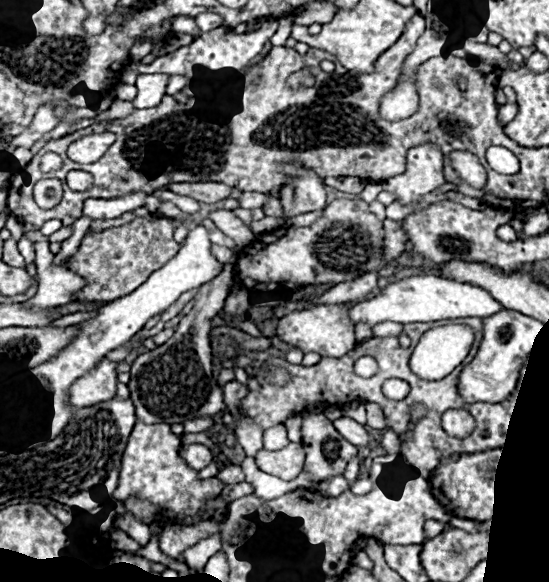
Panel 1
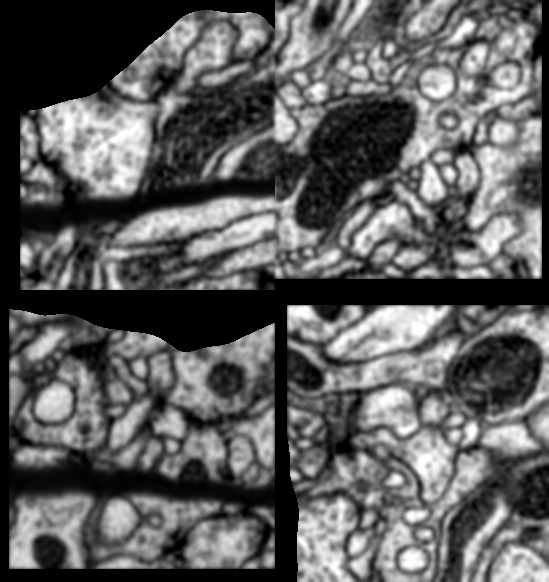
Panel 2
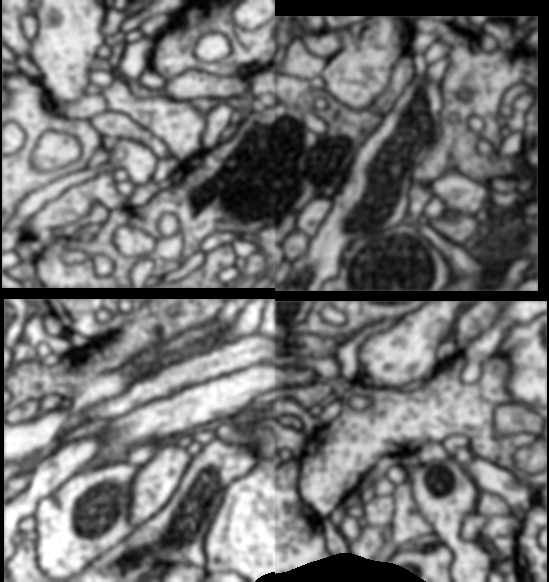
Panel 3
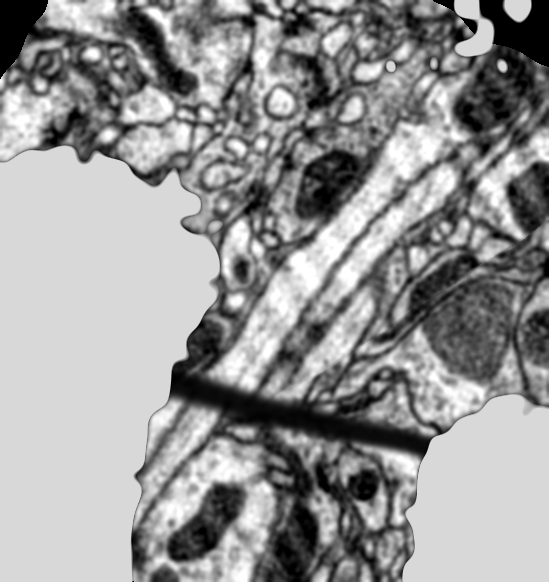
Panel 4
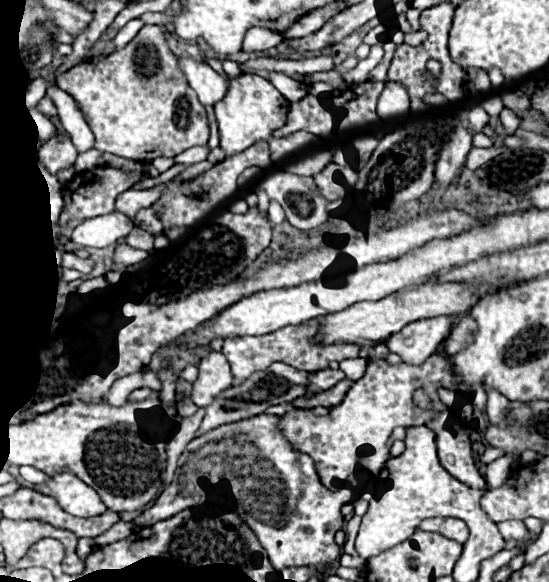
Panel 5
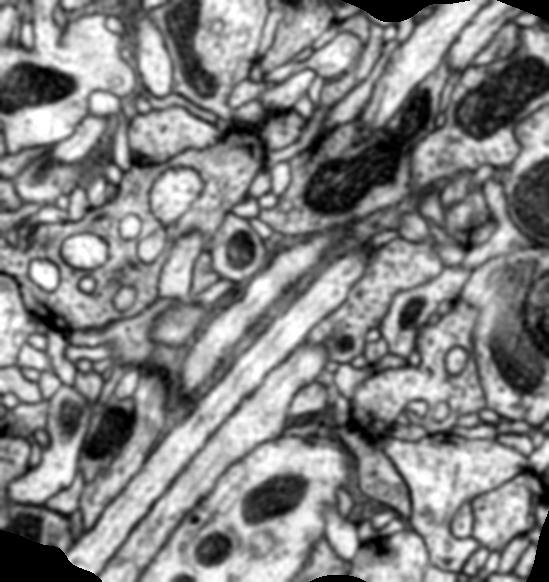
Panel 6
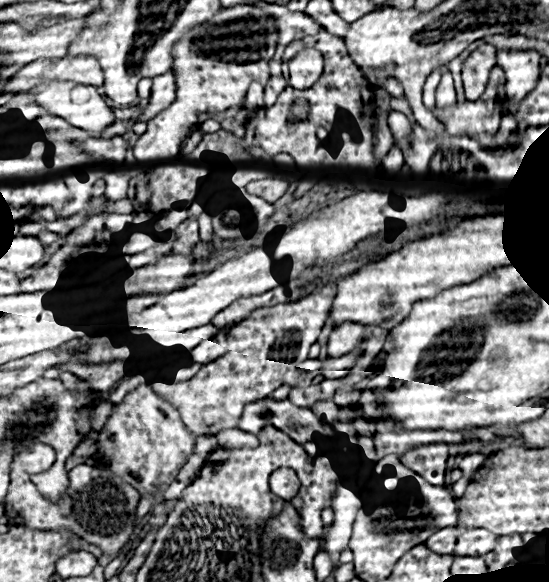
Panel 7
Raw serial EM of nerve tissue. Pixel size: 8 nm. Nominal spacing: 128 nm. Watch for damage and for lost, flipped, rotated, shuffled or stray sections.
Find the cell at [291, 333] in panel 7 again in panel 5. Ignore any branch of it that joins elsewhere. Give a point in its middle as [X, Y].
[297, 347]

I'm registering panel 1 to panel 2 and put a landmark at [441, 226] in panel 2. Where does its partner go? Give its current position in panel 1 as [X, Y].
[138, 41]

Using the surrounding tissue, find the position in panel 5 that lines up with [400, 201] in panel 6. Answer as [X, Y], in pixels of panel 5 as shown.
[187, 319]

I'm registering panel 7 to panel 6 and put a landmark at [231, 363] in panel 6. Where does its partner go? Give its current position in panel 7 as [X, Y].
[342, 247]

